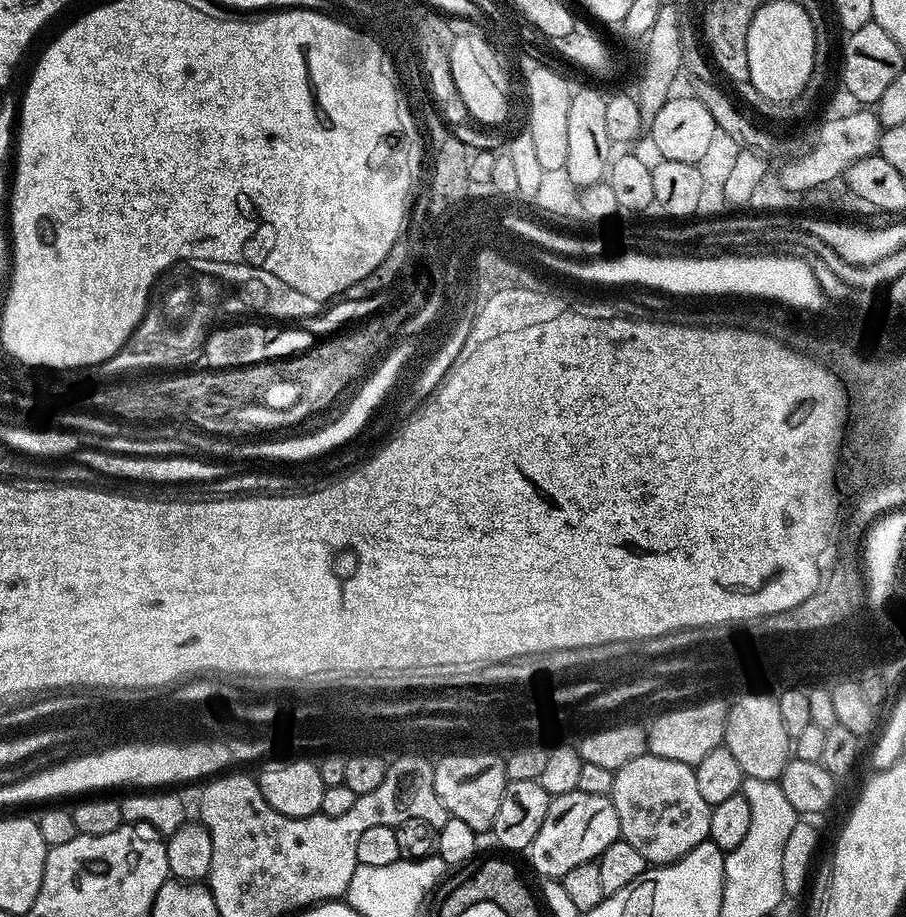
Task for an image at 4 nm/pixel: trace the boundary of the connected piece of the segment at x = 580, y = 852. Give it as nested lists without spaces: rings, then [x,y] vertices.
[[[567,792],[552,797],[546,818],[542,821],[538,834],[534,834],[534,842],[527,849],[526,856],[532,859],[532,868],[540,878],[559,878],[566,874],[566,870],[582,866],[582,862],[599,860],[606,846],[618,839],[618,810],[614,810],[611,796]]]

